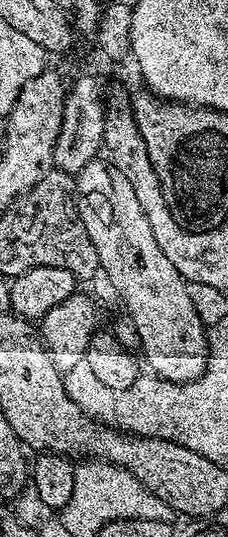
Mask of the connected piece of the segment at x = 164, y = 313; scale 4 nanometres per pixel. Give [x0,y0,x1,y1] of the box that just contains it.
[74,159,208,381]

